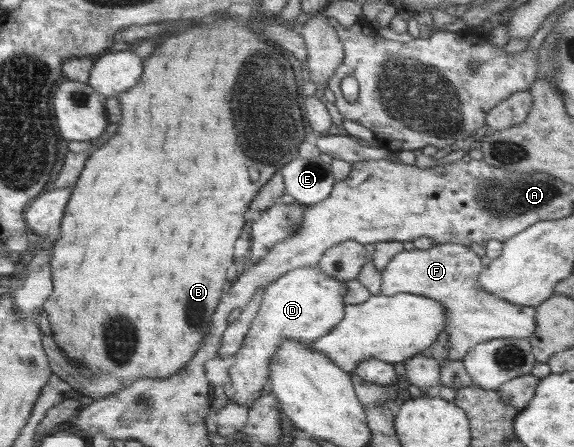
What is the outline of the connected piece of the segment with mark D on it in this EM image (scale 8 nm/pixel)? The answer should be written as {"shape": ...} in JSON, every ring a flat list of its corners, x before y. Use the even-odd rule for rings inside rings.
{"shape":[[314,266,313,268,292,270,266,285,260,308,254,316,250,331,246,334,242,348,234,354,235,362,230,366,228,372,230,374,230,385,227,390,228,402,244,404,266,386,269,386,270,361,274,361,274,353,278,352,278,345,285,338,294,338,299,342,312,344,321,337,326,337,326,334,338,326,345,317,345,282,346,280,326,275,319,266]]}

